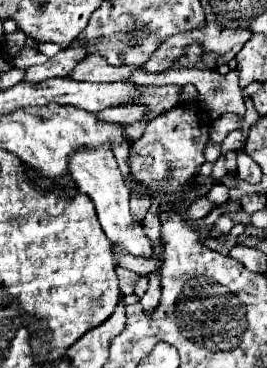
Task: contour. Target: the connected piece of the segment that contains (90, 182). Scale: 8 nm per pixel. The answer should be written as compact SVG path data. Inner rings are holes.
M109 145L83 147L79 151L73 151L73 155L69 155L69 175L77 183L79 191L83 191L87 197L91 197L91 201L97 209L97 215L99 215L99 223L113 245L119 245L119 247L127 249L129 253L143 253L143 255L153 253L151 241L145 237L143 227L133 225L133 217L129 211L131 193L123 181L123 175L119 171L119 165L117 165L115 155Z

